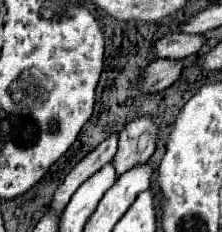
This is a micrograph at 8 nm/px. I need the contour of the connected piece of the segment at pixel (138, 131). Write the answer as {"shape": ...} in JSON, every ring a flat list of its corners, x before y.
{"shape":[[147,116,129,122,119,132,119,148,113,158,113,168,117,176,131,170,135,164,145,164,151,158,151,154,155,152,157,130,159,128,155,126,155,122]]}

